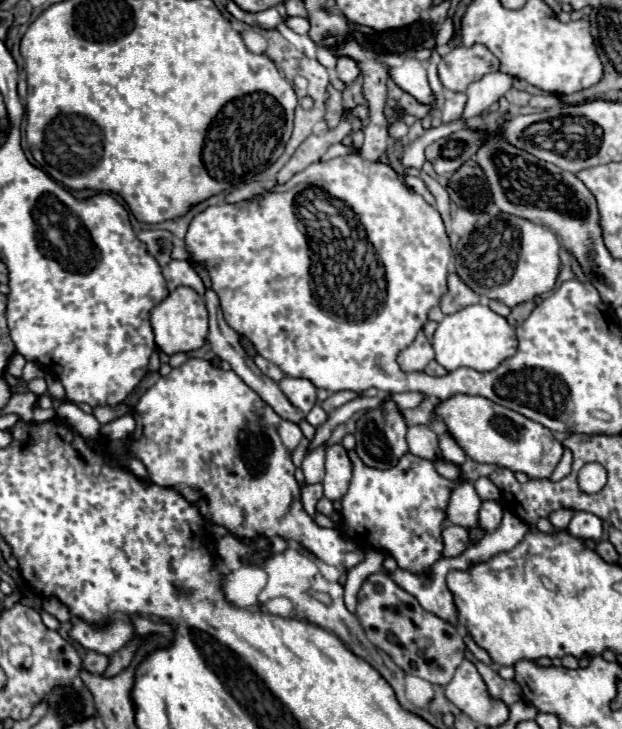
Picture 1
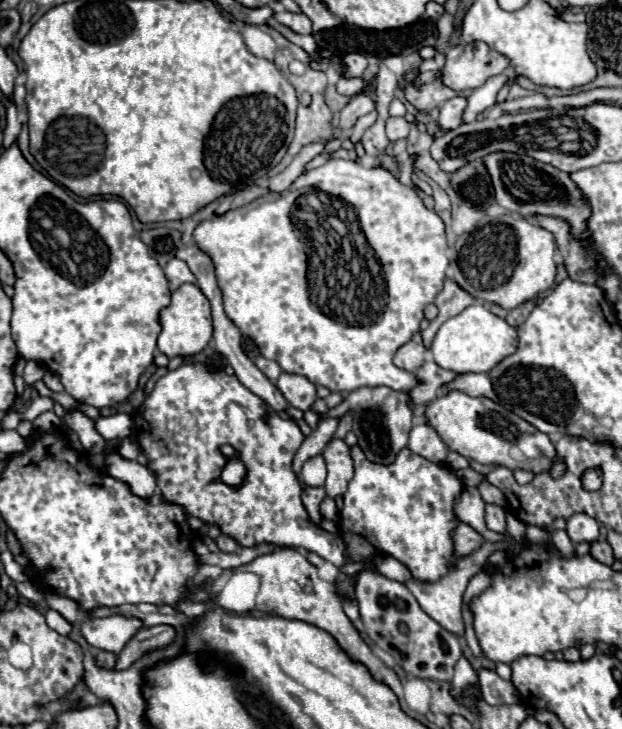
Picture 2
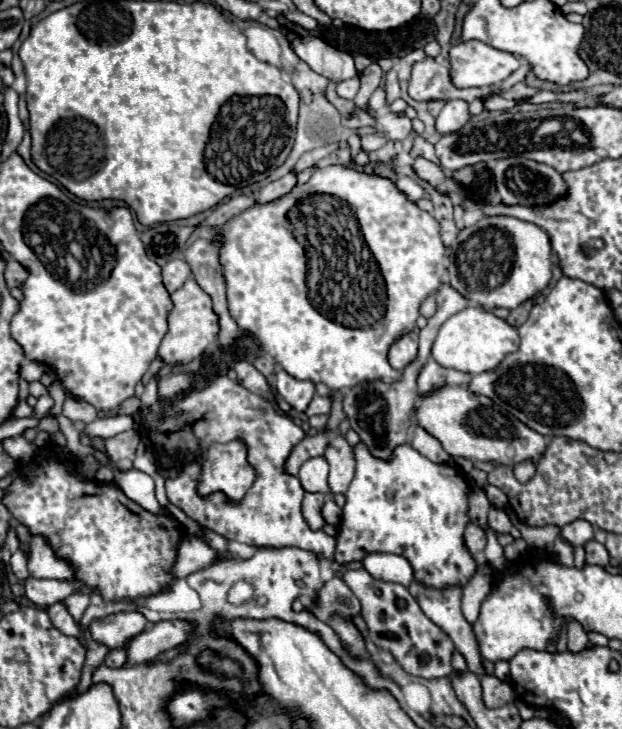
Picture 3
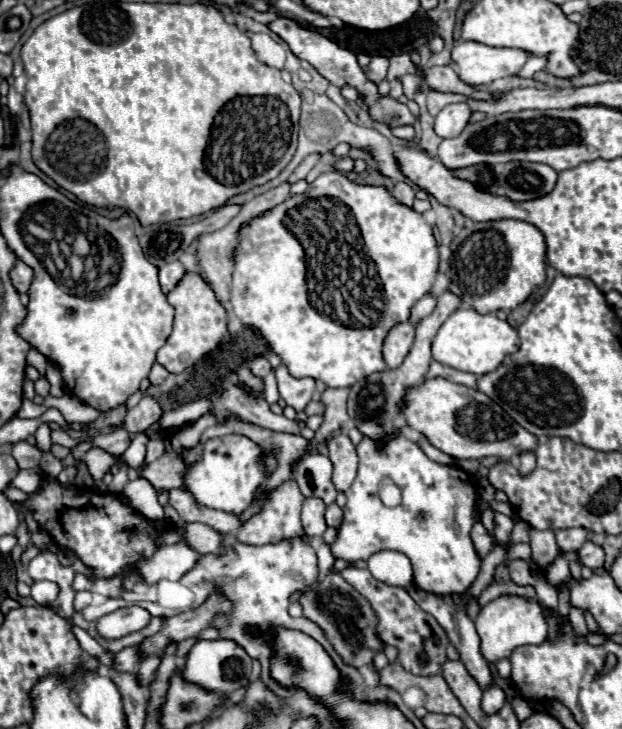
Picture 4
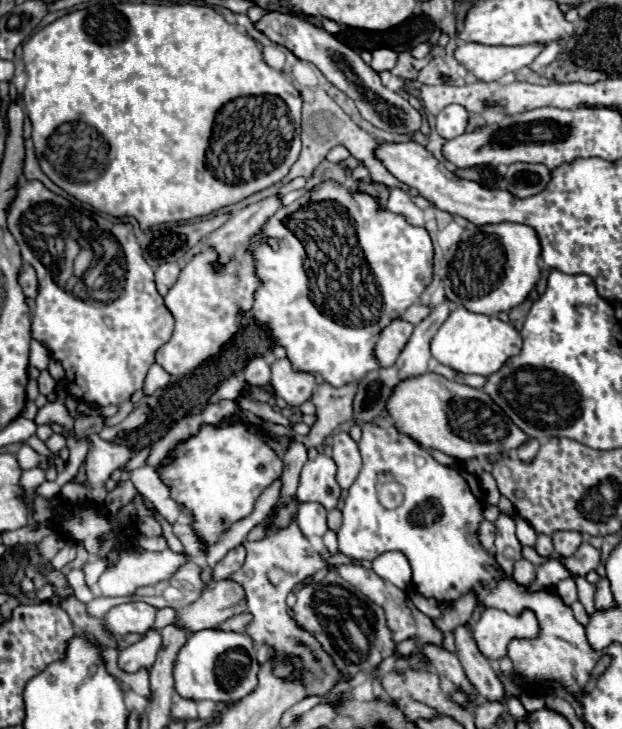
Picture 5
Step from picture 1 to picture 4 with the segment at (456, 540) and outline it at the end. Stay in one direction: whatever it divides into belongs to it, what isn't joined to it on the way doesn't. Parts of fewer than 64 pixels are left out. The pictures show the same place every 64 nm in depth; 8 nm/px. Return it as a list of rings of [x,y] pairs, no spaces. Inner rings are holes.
[[[476,522],[476,524],[472,526],[470,538],[472,538],[472,544],[474,544],[478,556],[484,558],[484,556],[490,552],[490,548],[492,548],[492,538],[490,538],[490,534],[486,532],[486,528],[482,526],[482,522]]]

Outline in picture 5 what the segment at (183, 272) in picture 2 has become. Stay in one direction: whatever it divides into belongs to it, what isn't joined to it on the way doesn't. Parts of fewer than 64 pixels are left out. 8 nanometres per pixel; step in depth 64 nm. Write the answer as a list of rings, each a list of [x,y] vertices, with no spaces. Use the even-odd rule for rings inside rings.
[[[176,262],[162,264],[156,268],[156,286],[158,286],[158,292],[162,296],[174,286],[178,274],[180,274],[180,264],[176,264]]]

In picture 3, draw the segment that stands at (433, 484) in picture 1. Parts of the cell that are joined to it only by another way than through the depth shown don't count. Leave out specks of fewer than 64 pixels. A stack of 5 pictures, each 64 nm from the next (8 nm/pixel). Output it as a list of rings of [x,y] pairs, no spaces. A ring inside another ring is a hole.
[[[364,444],[354,446],[356,458],[356,476],[346,492],[346,506],[342,510],[342,520],[338,526],[338,546],[336,546],[336,562],[360,562],[368,554],[374,552],[390,552],[406,558],[414,570],[414,578],[432,588],[444,588],[444,584],[452,584],[452,580],[470,580],[476,570],[476,562],[468,552],[464,552],[464,540],[460,540],[460,532],[464,532],[464,524],[468,524],[468,480],[456,466],[434,464],[410,444],[402,444],[396,448],[392,460],[376,460]],[[388,492],[394,496],[388,498]]]

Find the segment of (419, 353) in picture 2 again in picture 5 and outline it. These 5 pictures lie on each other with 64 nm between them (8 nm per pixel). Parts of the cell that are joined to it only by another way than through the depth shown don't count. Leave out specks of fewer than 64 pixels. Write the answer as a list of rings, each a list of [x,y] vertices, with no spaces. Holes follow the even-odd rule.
[[[394,320],[390,326],[384,328],[376,344],[376,358],[380,360],[382,366],[392,366],[398,360],[408,338],[412,336],[412,330],[414,326],[404,320]]]

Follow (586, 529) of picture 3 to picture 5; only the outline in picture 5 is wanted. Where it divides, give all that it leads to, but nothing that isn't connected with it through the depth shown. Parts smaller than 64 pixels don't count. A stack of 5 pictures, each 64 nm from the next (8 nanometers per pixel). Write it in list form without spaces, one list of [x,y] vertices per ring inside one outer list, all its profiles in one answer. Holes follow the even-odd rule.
[[[568,530],[568,532],[554,532],[552,534],[554,540],[554,548],[558,554],[562,556],[572,556],[572,552],[576,552],[576,548],[582,544],[582,534],[576,530]]]

